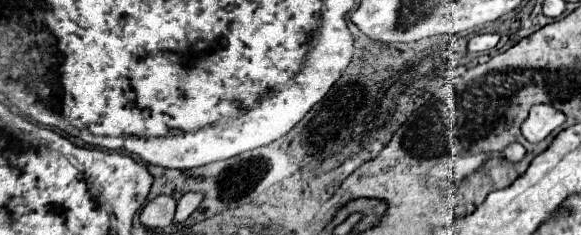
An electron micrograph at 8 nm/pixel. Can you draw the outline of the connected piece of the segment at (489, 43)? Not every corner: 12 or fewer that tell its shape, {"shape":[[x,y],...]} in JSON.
{"shape":[[494,33],[474,35],[468,51],[486,51],[496,47],[500,37]]}

